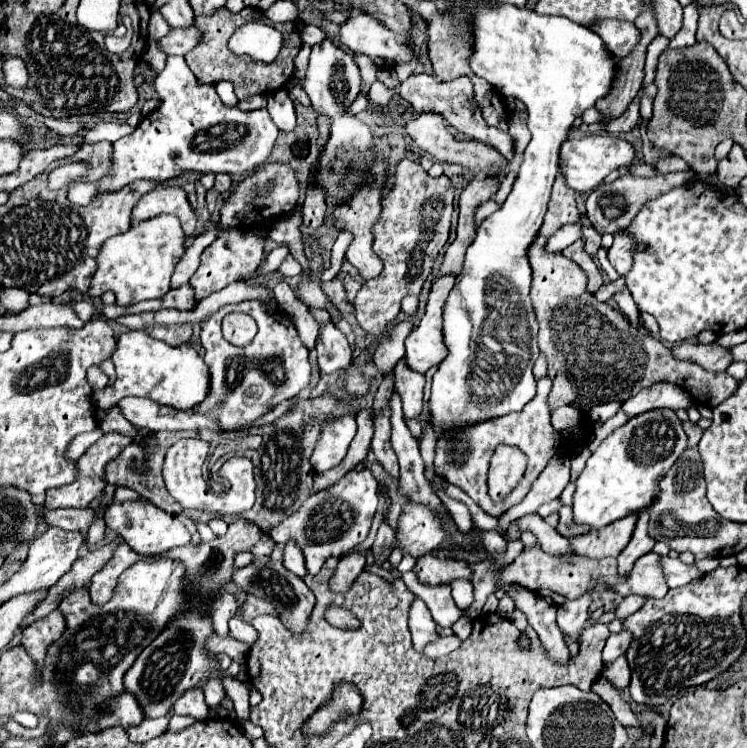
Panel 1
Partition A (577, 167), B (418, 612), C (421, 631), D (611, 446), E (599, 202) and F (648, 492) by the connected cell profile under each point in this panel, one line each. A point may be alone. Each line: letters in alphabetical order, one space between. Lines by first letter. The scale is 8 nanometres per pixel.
A
B C
D F
E

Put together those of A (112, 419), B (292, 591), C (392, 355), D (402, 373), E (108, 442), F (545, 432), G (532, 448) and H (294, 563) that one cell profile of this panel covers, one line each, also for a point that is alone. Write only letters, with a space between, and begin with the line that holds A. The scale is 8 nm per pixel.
A
B
C
D
E
F G
H

